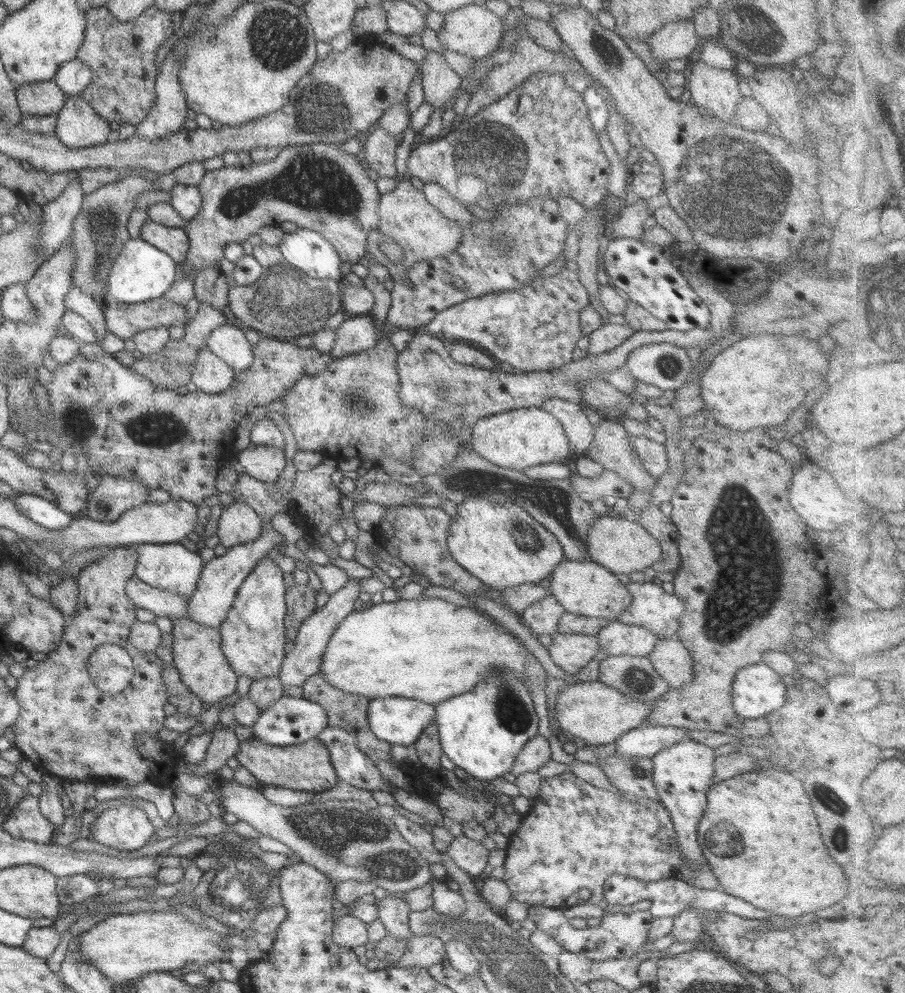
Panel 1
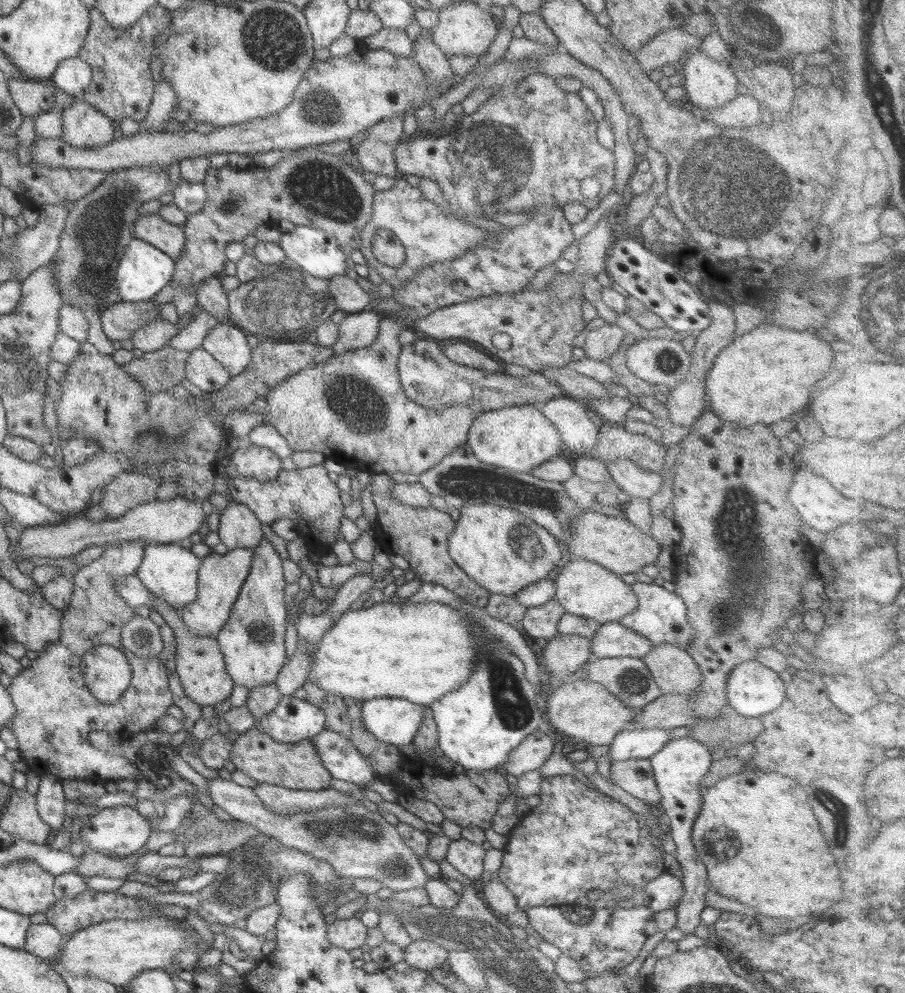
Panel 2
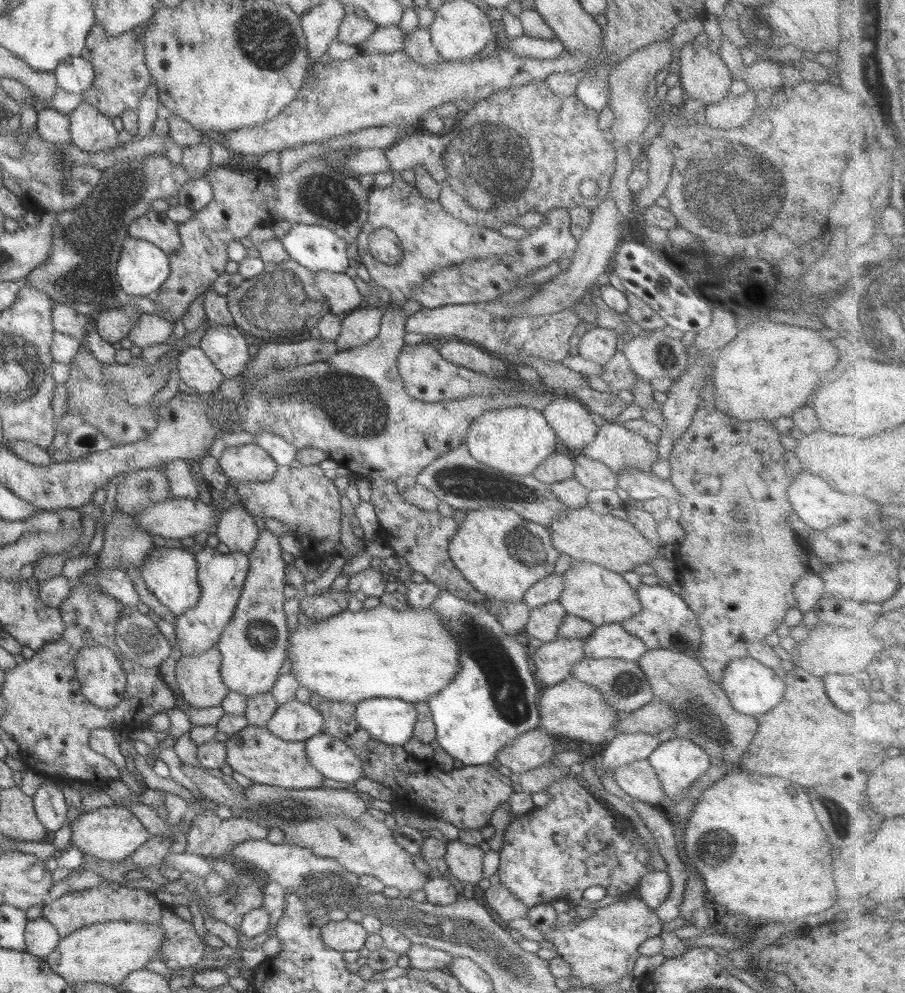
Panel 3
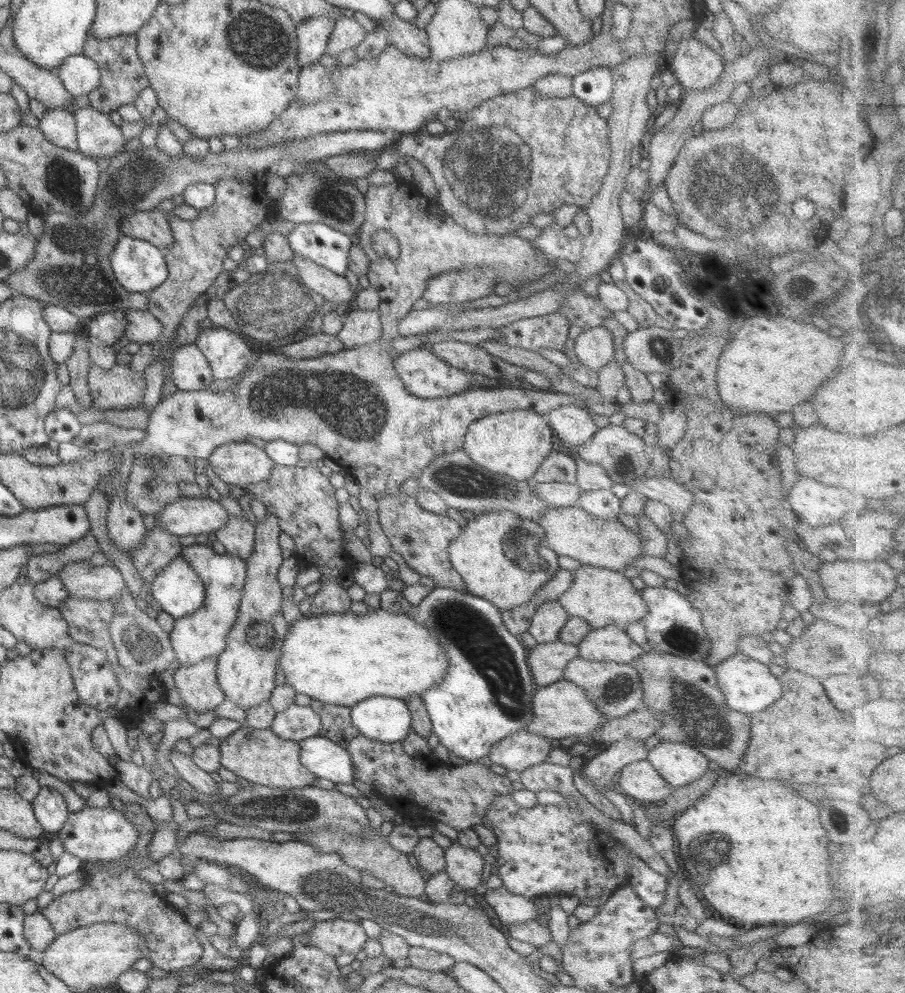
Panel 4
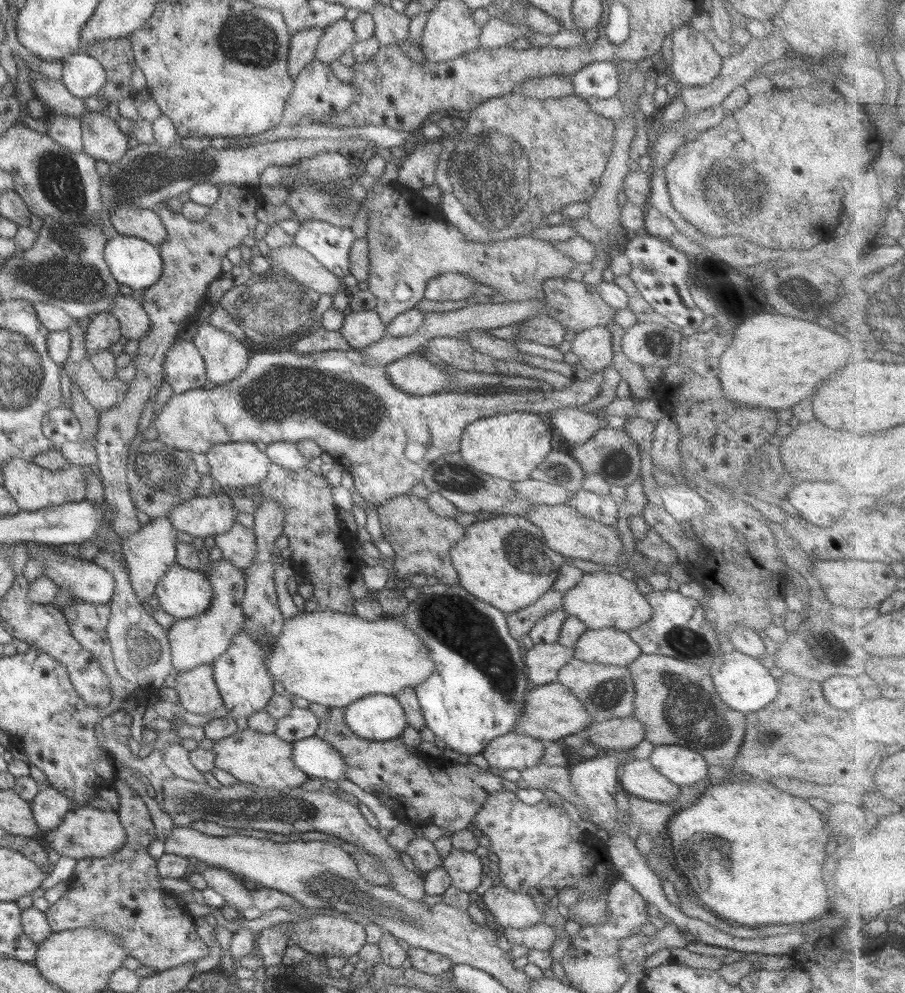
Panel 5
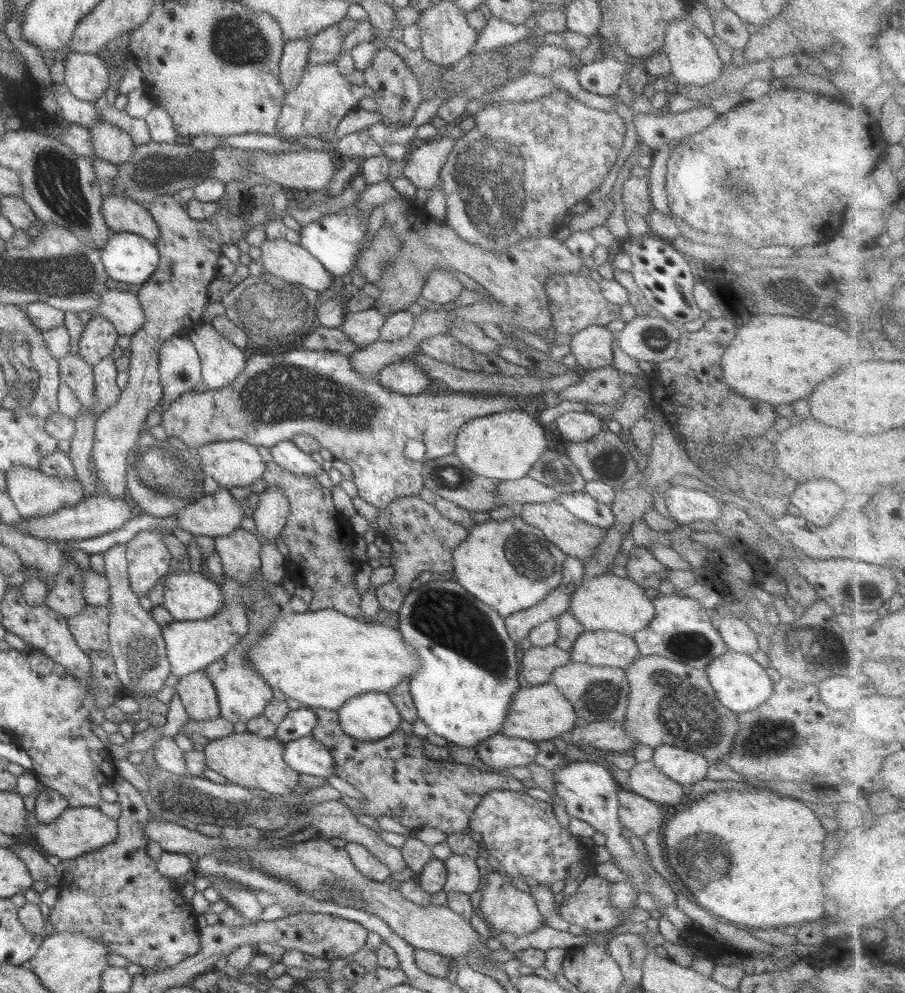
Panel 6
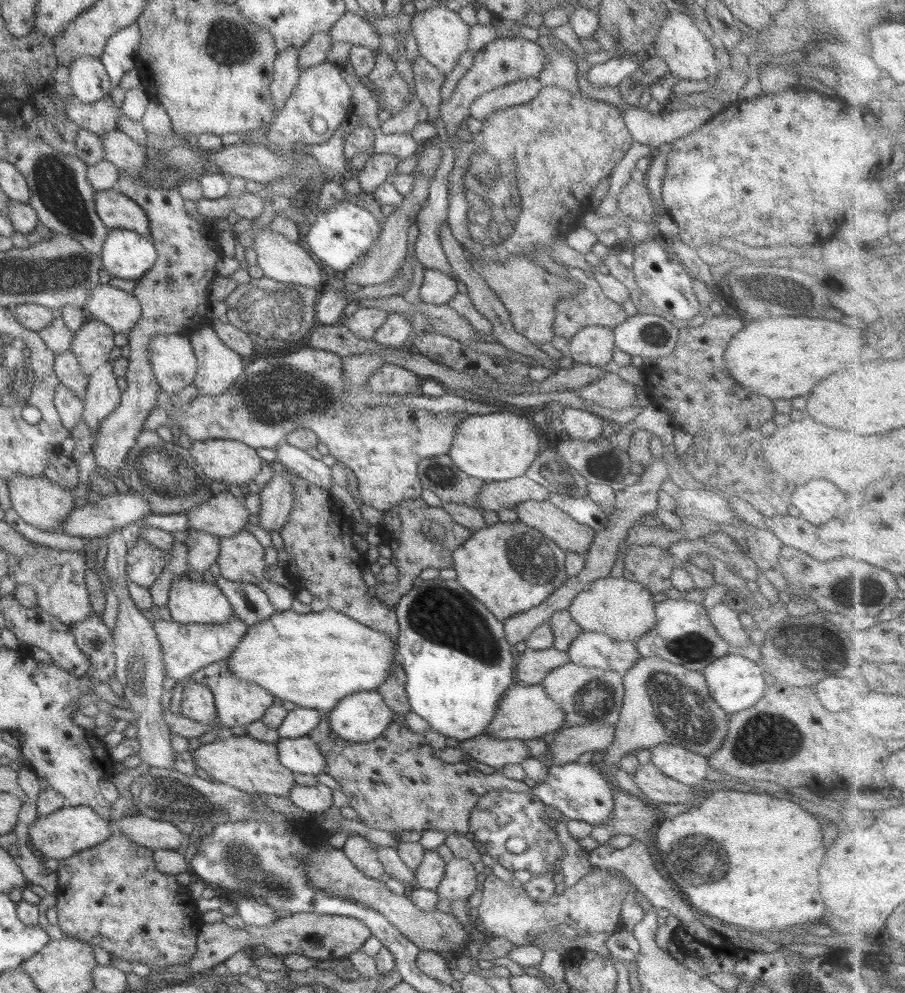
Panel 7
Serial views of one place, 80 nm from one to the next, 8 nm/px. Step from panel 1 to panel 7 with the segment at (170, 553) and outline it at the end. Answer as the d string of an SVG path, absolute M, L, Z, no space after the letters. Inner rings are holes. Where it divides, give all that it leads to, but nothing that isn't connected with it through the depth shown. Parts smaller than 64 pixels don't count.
M176 578L172 580L168 598L167 607L173 620L181 623L213 624L228 622L235 616L231 602L222 590L217 585L205 581L193 582L190 578Z

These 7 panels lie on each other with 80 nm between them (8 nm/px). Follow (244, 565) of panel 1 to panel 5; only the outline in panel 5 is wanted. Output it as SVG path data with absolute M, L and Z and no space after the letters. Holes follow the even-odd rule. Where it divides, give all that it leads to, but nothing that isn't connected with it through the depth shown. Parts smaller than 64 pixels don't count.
M176 541L175 562L183 568L201 572L212 586L213 601L211 608L194 618L175 619L174 624L167 629L167 637L171 648L171 663L180 672L192 670L203 664L211 664L228 650L232 639L244 626L244 613L241 605L245 589L245 572L236 569L225 558L211 563L207 553L200 553L192 543Z

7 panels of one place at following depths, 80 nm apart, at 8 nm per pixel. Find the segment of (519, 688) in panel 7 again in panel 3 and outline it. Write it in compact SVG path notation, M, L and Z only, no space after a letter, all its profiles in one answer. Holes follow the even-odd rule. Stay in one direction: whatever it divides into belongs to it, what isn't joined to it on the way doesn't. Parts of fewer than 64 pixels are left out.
M573 677L554 686L542 687L538 693L537 707L540 713L540 724L537 729L555 738L567 736L572 739L573 744L583 741L590 744L606 742L613 735L616 722L623 719L618 710L605 703L599 690Z

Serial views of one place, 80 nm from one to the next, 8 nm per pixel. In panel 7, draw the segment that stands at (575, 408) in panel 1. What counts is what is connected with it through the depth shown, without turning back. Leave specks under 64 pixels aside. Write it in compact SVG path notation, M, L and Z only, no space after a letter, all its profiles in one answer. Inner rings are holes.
M565 408L561 413L564 432L570 438L582 441L603 440L604 419L598 412Z

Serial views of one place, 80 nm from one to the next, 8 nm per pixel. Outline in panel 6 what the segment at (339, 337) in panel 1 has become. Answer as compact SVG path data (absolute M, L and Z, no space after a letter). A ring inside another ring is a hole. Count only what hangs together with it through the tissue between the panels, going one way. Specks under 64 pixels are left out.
M377 308L346 312L341 328L353 343L365 347L380 338L380 329L386 317Z

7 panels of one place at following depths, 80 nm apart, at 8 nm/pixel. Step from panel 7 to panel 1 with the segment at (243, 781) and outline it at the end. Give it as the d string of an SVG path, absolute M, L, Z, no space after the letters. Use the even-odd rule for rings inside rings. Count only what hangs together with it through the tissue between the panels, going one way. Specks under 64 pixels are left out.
M252 737L239 744L236 760L261 784L271 784L290 790L319 793L337 784L338 775L332 768L326 745L318 738L290 746L276 746Z

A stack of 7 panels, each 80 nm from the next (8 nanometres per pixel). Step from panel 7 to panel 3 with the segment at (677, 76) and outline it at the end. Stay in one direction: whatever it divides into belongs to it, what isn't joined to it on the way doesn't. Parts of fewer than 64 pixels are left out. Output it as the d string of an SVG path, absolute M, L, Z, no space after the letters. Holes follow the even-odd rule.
M688 41L678 50L681 88L691 99L701 100L704 108L718 104L730 96L734 80L718 53L708 47Z

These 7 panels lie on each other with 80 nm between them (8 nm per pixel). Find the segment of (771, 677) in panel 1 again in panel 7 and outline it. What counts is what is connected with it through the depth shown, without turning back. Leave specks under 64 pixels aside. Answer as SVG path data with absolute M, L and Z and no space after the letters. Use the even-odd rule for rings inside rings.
M736 651L722 658L717 658L714 662L704 667L701 670L701 674L705 676L709 693L712 695L713 700L728 714L734 714L734 712L740 712L740 710L746 710L746 708L754 706L768 689L768 685L764 682L764 672L760 665L742 657Z

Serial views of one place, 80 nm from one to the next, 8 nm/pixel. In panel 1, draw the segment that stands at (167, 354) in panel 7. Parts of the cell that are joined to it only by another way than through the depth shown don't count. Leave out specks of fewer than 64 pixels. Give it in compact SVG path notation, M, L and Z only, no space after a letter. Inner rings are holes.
M208 348L199 349L191 372L191 387L206 394L218 394L235 381L234 369Z

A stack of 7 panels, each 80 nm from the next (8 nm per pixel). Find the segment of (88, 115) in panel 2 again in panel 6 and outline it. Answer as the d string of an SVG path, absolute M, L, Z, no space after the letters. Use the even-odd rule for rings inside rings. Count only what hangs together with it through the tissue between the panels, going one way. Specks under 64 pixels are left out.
M97 120L89 126L89 133L96 158L115 165L133 159L135 146L132 137L111 122Z

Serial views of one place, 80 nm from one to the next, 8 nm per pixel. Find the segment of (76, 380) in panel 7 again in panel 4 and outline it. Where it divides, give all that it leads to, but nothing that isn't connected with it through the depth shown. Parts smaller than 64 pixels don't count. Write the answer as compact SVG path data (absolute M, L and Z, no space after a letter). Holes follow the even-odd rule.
M91 363L87 383L93 407L108 409L130 409L140 407L146 390L144 372L132 373L130 364L116 363L108 370Z

